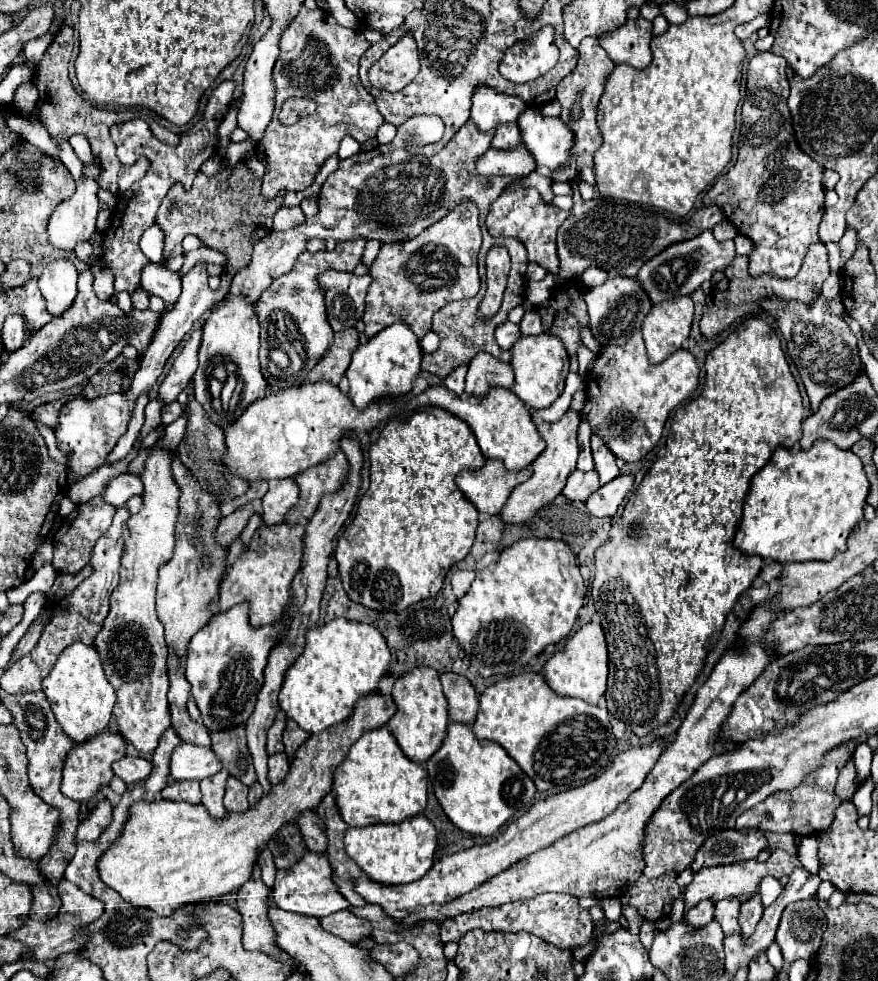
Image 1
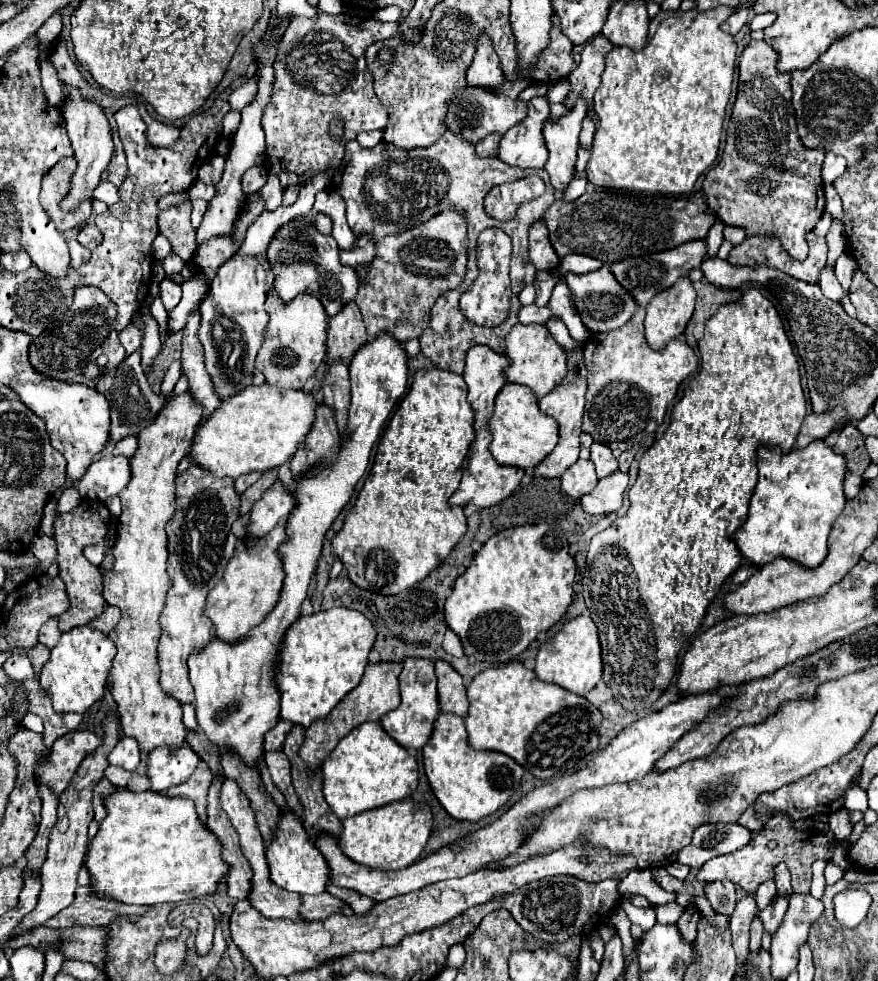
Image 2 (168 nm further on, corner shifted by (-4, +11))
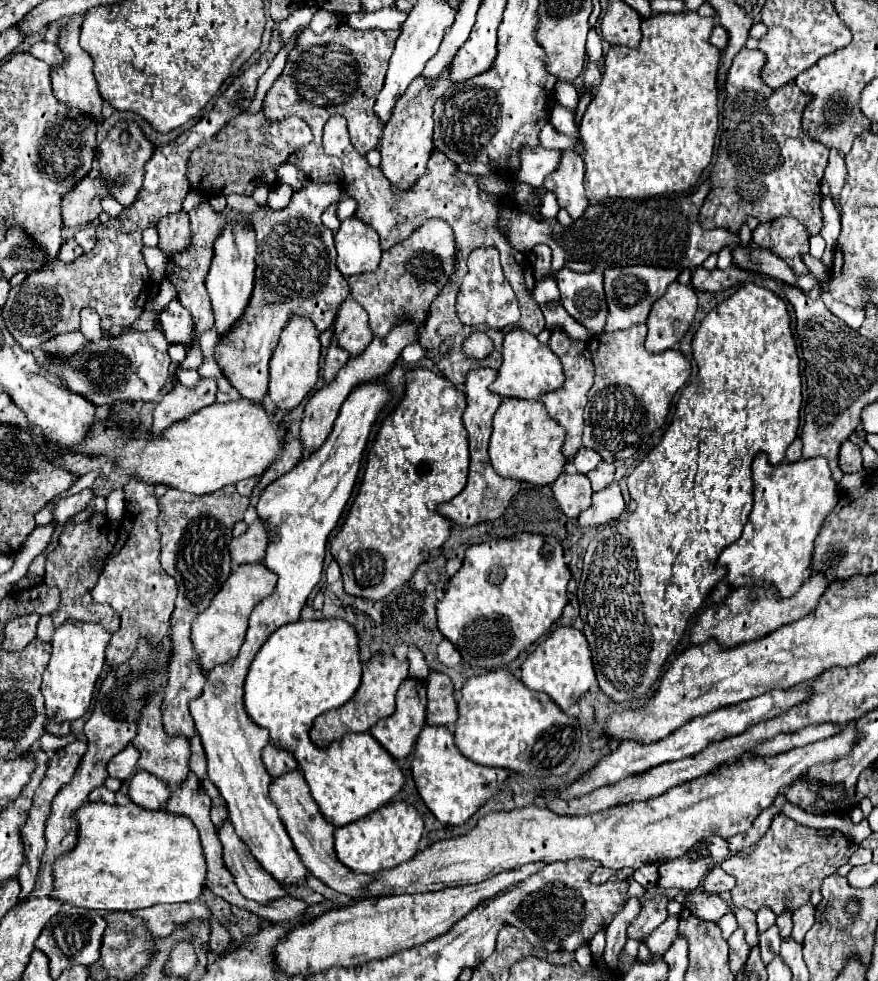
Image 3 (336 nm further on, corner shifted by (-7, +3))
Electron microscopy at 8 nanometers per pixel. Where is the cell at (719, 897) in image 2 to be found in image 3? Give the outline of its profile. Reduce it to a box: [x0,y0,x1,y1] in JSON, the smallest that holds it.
[704,868,736,894]

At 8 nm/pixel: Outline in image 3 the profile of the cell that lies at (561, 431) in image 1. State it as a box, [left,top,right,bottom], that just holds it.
[540,330,594,460]

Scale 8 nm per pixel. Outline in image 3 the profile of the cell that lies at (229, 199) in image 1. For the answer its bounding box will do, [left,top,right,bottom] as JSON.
[156,212,192,256]

